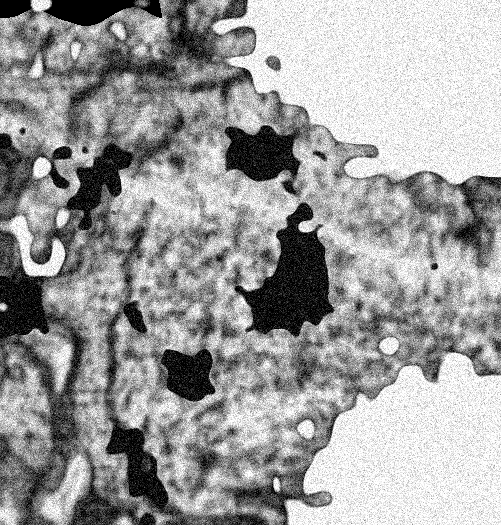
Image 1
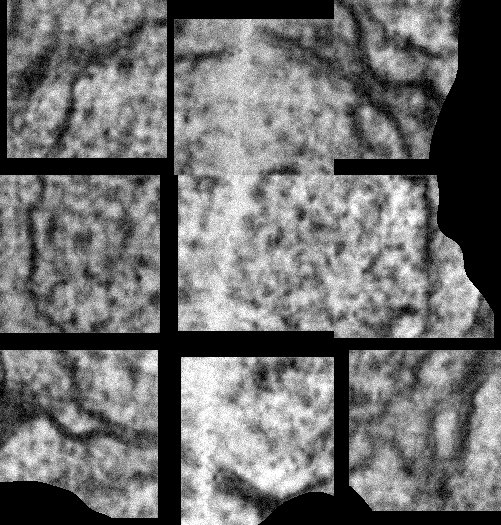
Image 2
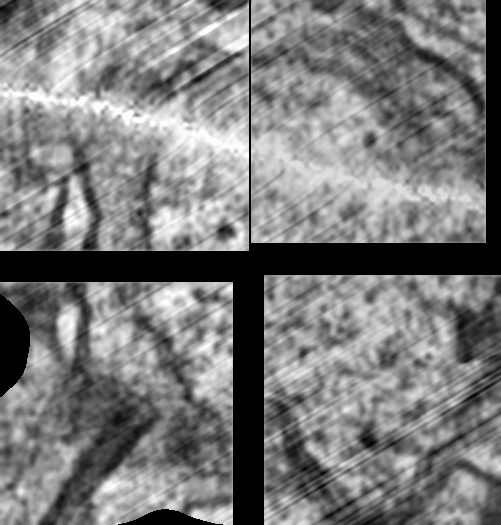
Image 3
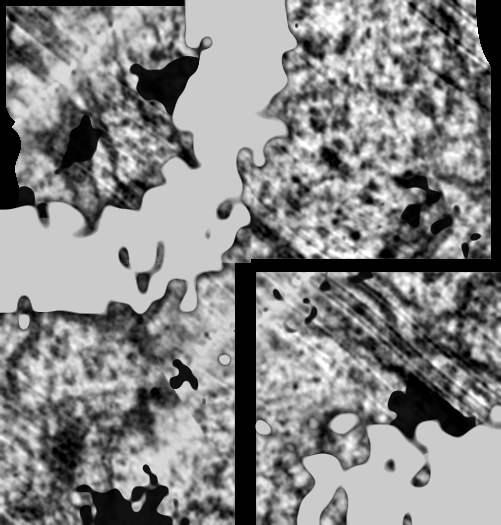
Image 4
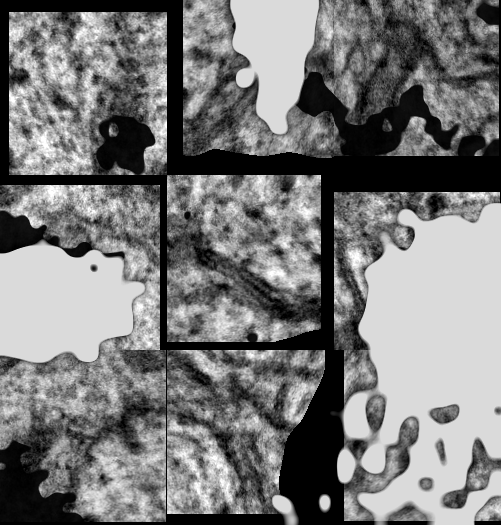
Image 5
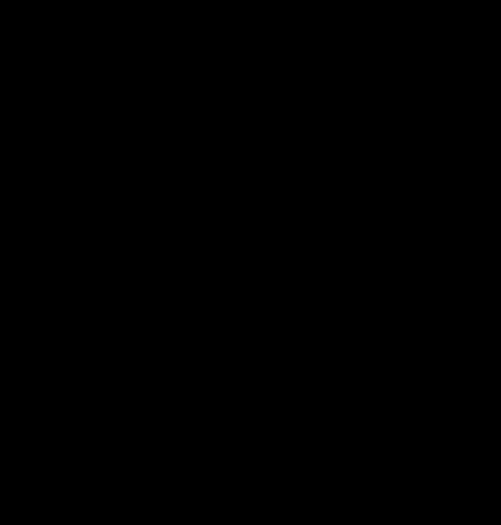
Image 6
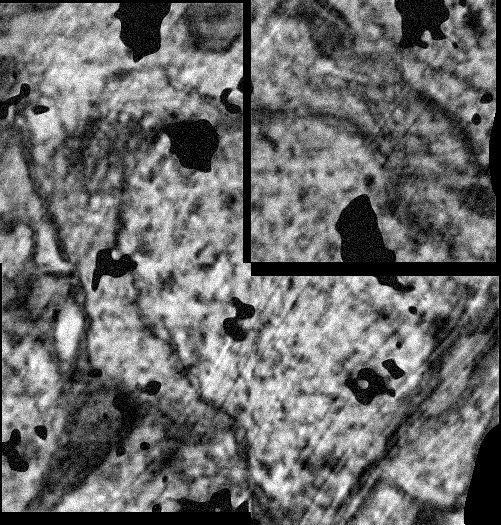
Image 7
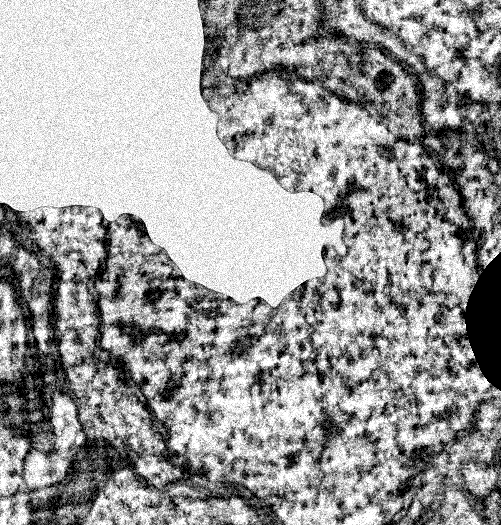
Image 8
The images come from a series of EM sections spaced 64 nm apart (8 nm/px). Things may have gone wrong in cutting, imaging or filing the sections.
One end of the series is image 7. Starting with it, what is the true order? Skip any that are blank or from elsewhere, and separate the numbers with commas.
7, 3, 5, 4, 8, 2, 1

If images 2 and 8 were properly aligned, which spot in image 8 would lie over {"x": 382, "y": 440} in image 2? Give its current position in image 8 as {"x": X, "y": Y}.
{"x": 451, "y": 490}

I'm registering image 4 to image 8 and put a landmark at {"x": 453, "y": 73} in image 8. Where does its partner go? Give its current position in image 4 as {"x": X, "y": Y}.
{"x": 423, "y": 295}

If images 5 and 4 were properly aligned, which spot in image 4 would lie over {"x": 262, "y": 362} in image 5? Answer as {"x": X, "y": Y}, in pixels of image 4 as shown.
{"x": 440, "y": 305}

